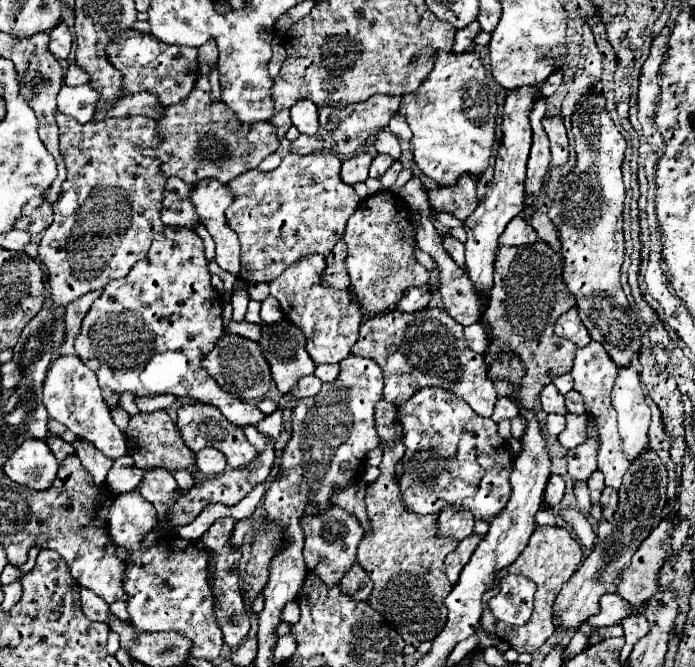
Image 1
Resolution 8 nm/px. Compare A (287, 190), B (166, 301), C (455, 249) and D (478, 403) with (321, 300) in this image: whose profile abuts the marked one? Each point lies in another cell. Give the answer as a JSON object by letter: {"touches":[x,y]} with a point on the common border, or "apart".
{"A":{"touches":[296,260]},"B":"apart","C":"apart","D":{"touches":[357,335]}}

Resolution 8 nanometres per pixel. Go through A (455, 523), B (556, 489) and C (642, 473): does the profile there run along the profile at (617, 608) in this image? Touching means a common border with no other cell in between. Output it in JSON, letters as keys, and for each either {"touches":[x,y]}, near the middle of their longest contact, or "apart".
{"A":"apart","B":"apart","C":{"touches":[598,604]}}

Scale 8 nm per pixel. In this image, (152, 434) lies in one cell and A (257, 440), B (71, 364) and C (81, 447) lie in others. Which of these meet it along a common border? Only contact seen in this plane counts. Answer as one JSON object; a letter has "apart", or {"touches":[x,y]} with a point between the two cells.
{"A":"apart","B":{"touches":[126,442]},"C":"apart"}

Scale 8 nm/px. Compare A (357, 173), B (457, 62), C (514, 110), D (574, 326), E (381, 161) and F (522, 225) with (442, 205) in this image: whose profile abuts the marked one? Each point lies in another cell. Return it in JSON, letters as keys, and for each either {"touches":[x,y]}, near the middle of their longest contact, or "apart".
{"A":"apart","B":{"touches":[458,179]},"C":{"touches":[472,213]},"D":"apart","E":"apart","F":"apart"}

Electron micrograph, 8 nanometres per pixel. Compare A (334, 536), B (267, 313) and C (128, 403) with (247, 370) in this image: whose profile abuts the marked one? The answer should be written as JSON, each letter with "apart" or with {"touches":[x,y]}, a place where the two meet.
{"A":"apart","B":"apart","C":"apart"}

